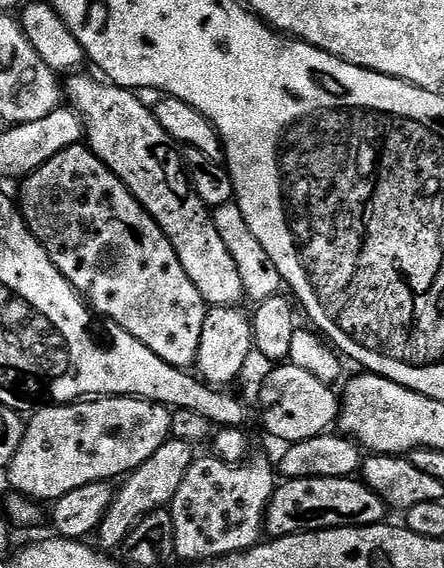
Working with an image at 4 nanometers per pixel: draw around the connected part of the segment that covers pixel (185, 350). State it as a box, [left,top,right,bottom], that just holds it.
[17,146,208,369]

